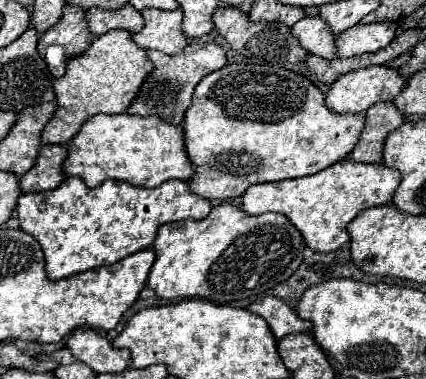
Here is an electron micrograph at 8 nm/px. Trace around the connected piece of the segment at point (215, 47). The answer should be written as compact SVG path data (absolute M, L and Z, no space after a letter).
M192 42L176 56L168 56L168 54L150 50L148 58L154 68L142 82L140 92L138 92L136 100L132 100L132 104L128 106L126 114L156 116L156 118L162 118L162 120L178 126L184 120L186 108L192 104L192 92L198 86L198 82L206 74L220 70L226 64L226 50L216 42Z

